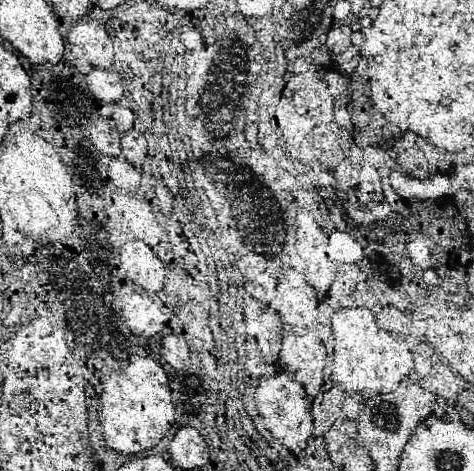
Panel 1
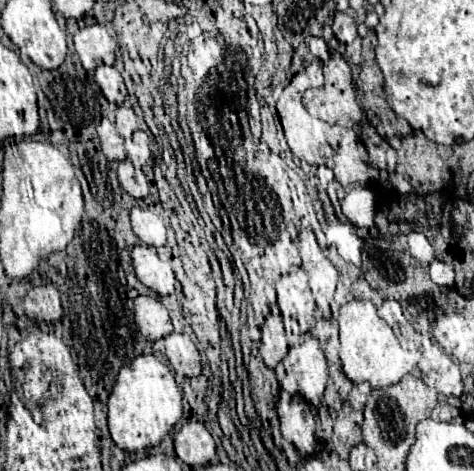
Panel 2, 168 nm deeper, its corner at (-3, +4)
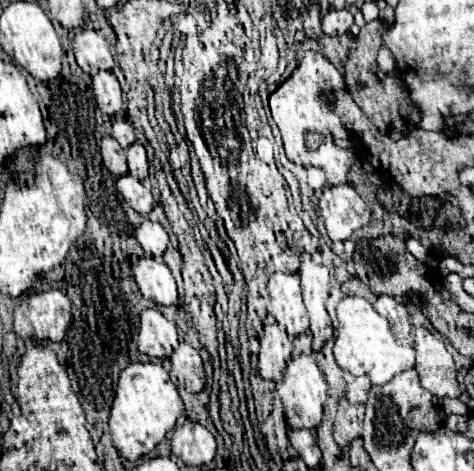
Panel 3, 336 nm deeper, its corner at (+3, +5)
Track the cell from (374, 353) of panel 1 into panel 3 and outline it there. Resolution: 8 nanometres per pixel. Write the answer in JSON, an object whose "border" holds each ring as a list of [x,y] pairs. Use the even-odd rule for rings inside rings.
{"border":[[[344,297],[338,303],[336,311],[338,311],[338,331],[336,331],[336,343],[334,343],[334,357],[336,357],[336,363],[338,363],[340,369],[350,371],[352,375],[368,375],[372,379],[372,385],[386,385],[394,375],[414,367],[414,347],[396,343],[386,317],[376,313],[374,307],[366,299]]]}

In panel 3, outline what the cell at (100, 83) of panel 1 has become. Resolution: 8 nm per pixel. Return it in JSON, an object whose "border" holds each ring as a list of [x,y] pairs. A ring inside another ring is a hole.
{"border":[[[98,71],[94,77],[94,97],[98,103],[98,109],[106,115],[116,115],[122,109],[122,89],[112,71]]]}

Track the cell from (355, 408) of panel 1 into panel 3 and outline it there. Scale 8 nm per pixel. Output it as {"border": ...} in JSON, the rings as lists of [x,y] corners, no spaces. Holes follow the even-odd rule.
{"border":[[[366,375],[356,377],[356,379],[348,385],[348,389],[346,389],[346,399],[348,399],[350,403],[366,403],[370,387],[372,387],[372,383],[370,383],[370,379],[368,379]]]}

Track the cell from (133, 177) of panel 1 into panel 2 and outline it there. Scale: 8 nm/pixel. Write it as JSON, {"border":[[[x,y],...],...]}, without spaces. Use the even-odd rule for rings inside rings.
{"border":[[[130,160],[118,162],[118,182],[120,186],[134,198],[146,198],[148,196],[148,180],[142,170],[136,170]]]}

